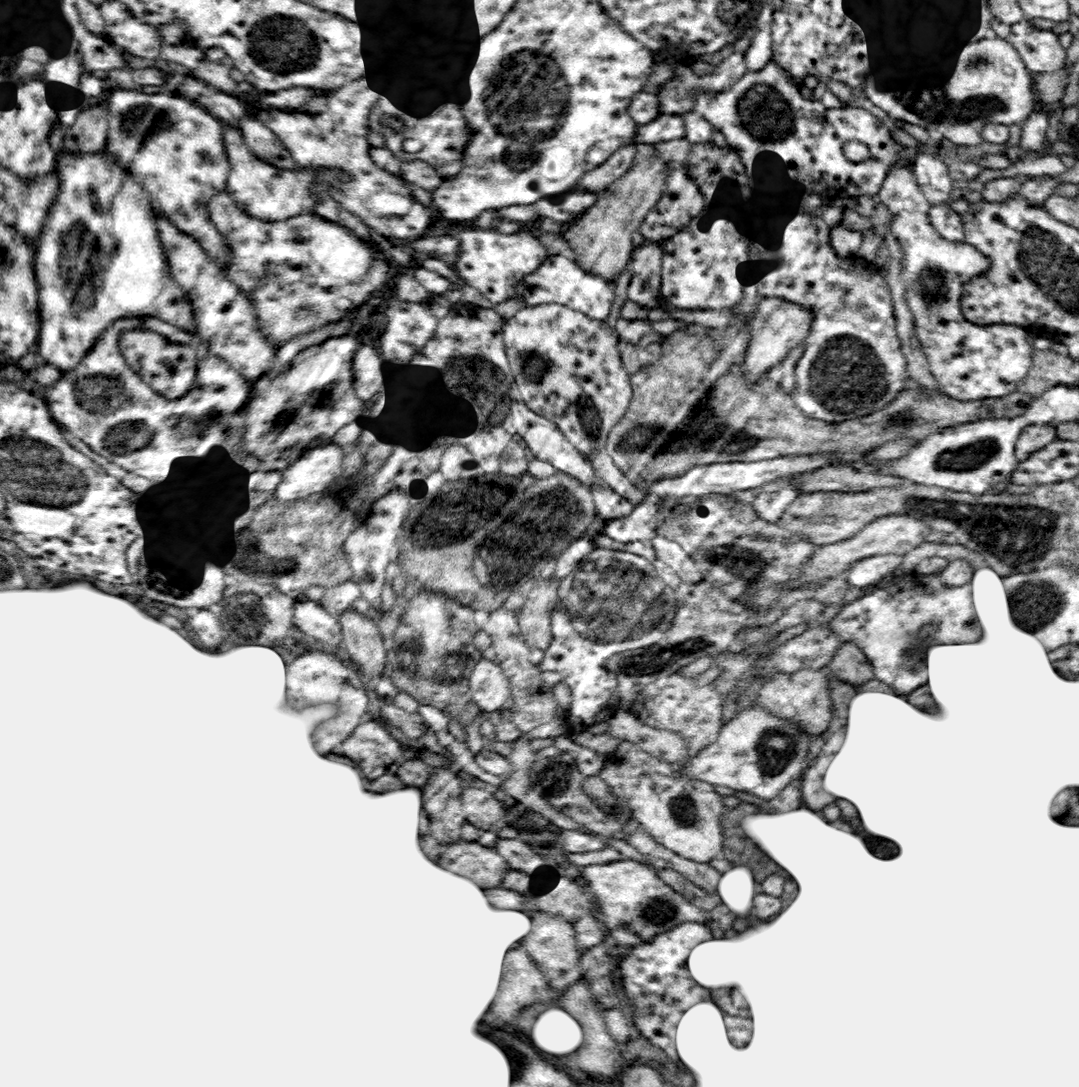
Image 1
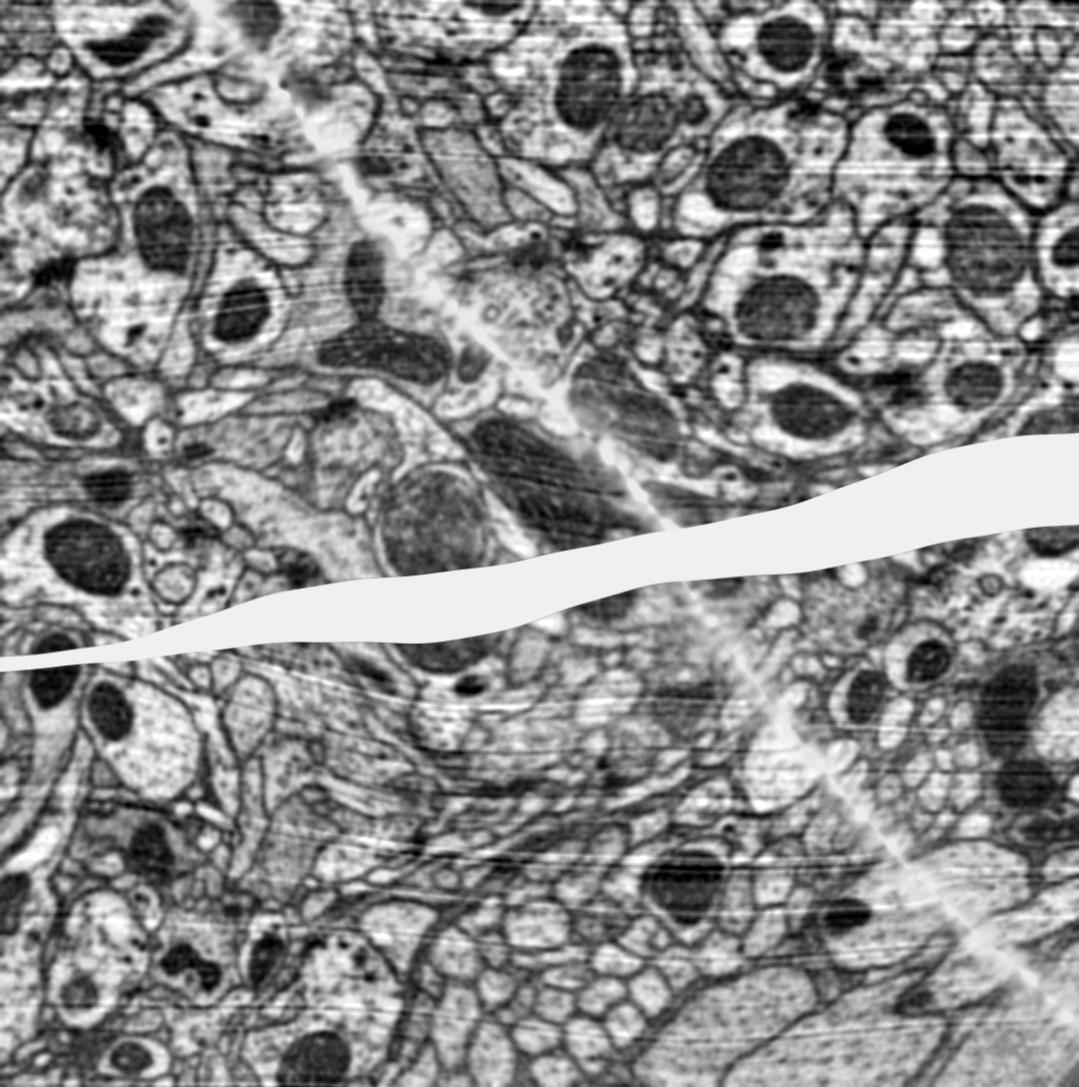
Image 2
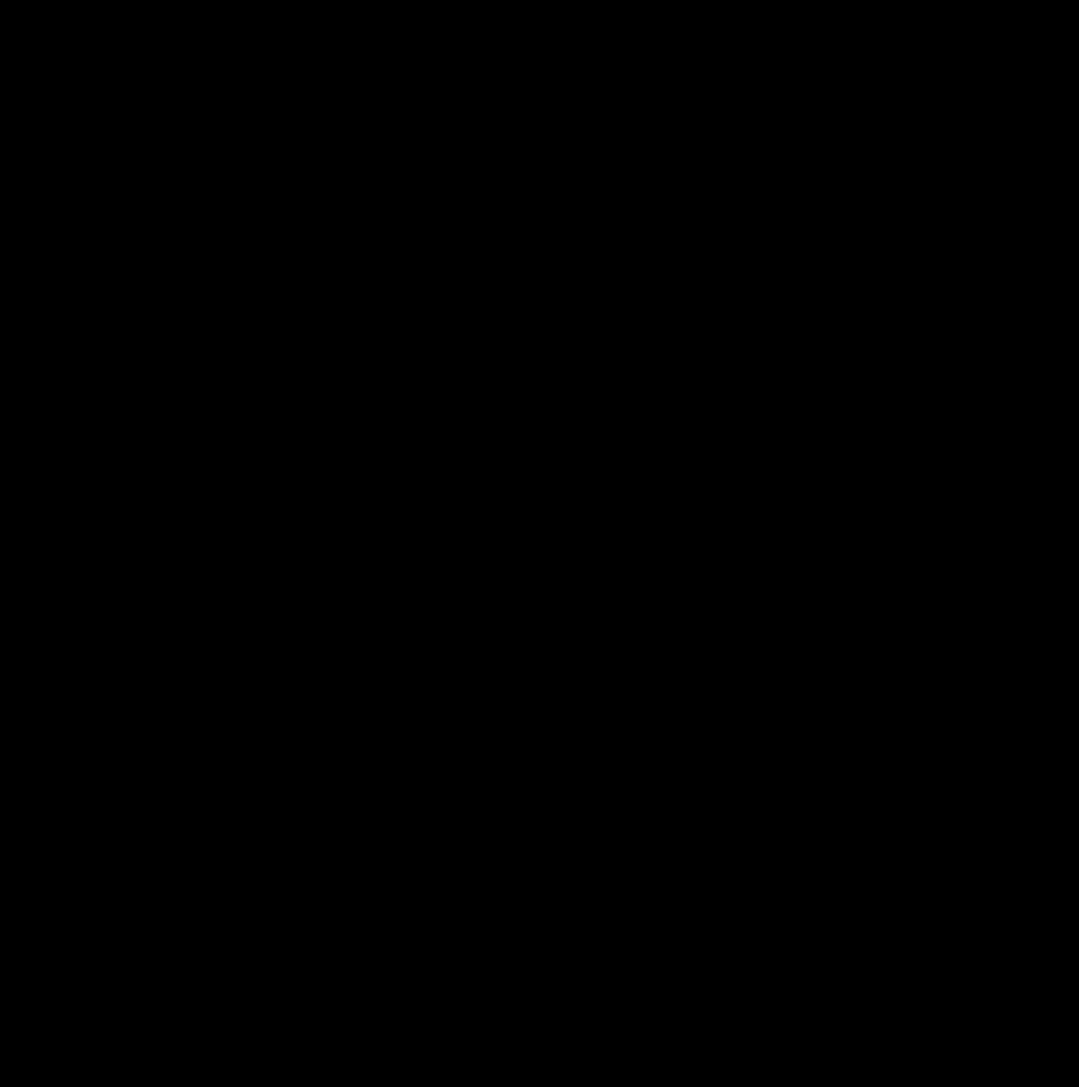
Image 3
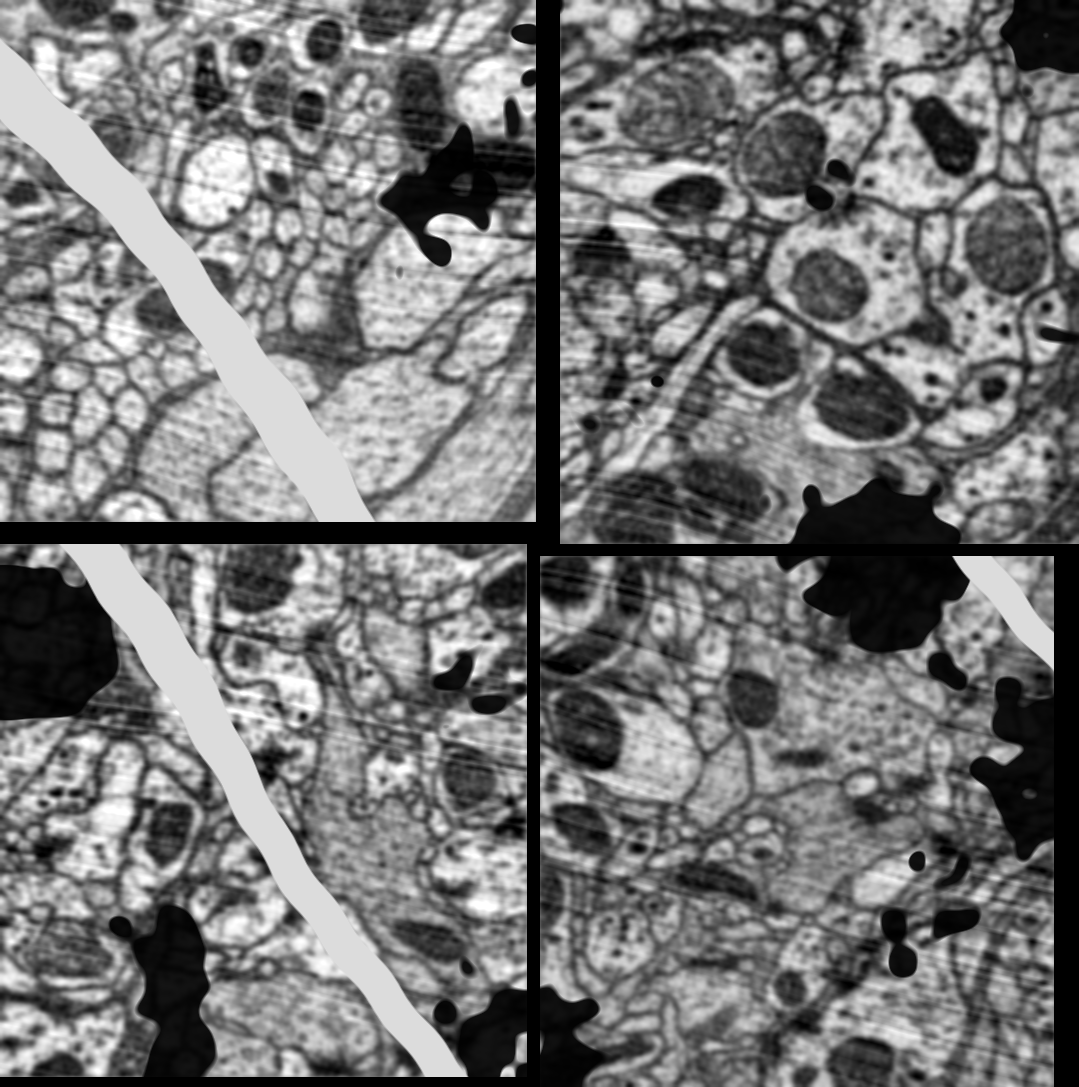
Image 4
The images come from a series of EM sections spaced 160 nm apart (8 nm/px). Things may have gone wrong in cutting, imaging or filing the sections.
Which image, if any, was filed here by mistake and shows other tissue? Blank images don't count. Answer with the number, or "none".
none

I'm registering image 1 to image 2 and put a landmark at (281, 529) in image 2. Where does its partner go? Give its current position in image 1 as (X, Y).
(785, 593)

